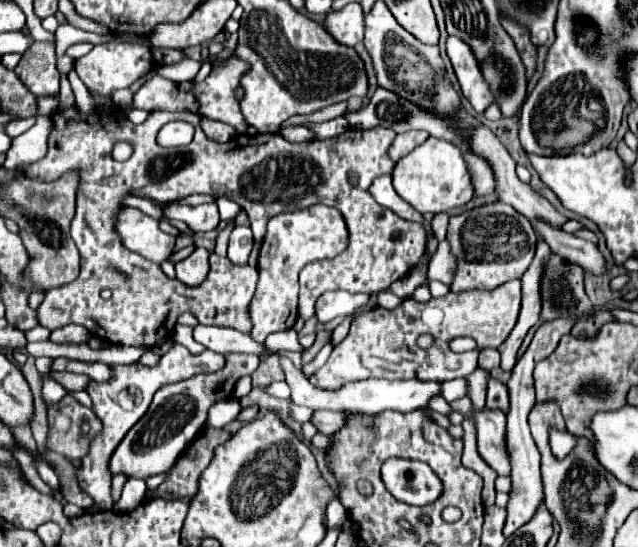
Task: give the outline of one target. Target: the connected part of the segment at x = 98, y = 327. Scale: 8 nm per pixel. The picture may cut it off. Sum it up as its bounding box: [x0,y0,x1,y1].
[23,105,427,347]

